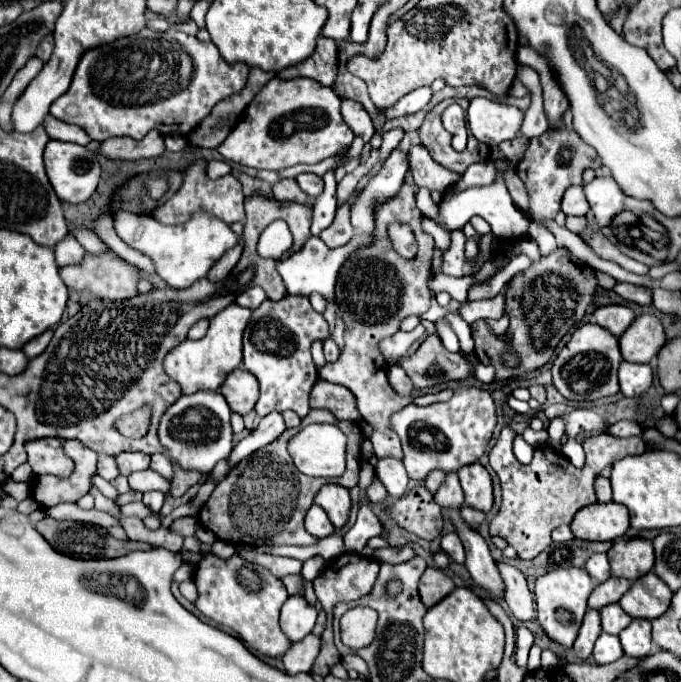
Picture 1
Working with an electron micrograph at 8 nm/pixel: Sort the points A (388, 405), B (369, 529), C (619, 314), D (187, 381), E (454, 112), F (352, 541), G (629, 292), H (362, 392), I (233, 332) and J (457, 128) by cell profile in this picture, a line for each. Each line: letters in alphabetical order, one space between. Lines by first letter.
A H
B F
C
D I
E J
G

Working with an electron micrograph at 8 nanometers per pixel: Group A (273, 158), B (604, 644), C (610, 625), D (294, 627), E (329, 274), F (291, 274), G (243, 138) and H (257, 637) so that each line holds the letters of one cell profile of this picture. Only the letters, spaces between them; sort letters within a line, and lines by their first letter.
A G
B
C
D
E F
H

